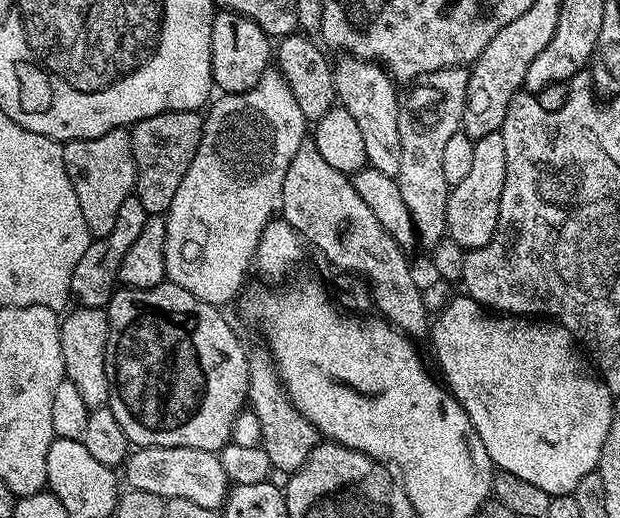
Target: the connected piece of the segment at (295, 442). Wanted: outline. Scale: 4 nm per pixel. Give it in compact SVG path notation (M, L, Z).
M259 344L255 350L249 351L250 359L250 392L248 406L256 412L260 420L260 432L262 433L262 447L268 452L268 460L275 470L283 470L293 474L303 466L310 458L310 453L318 447L320 435L312 423L292 404L292 400L286 395L282 382L278 379L278 372L274 368L274 360L270 357L270 351L265 345Z

